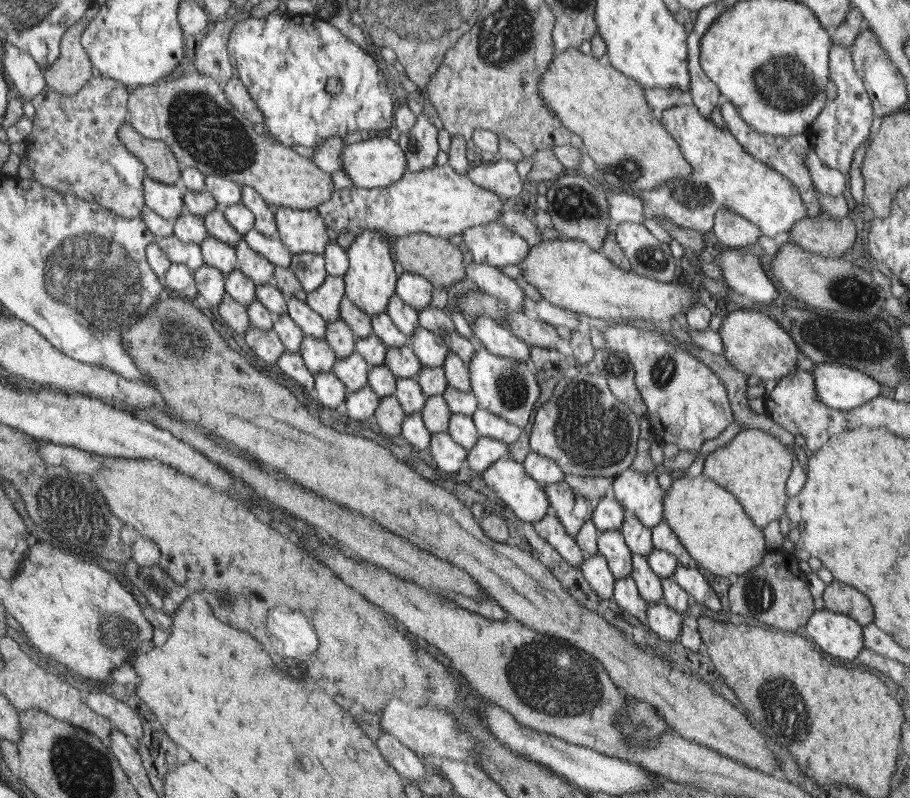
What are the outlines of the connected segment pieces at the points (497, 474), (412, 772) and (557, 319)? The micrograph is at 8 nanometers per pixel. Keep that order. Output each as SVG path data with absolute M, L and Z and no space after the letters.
M508 456L493 462L484 472L481 472L477 481L480 487L491 494L496 501L504 502L512 514L516 514L526 523L542 520L551 510L547 494L539 481L527 472L523 463Z
M382 730L383 733L377 738L377 747L380 748L382 756L392 764L392 768L402 778L420 780L425 777L427 771L419 754L410 750L403 742L394 735Z
M528 296L524 297L525 311L528 314L542 319L554 326L567 326L570 330L577 329L579 324L578 313L553 305L549 300L542 298L532 301Z

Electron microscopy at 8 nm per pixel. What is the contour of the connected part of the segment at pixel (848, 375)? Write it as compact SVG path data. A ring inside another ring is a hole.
M822 363L810 372L814 375L819 399L830 408L849 411L884 393L877 380L844 365Z

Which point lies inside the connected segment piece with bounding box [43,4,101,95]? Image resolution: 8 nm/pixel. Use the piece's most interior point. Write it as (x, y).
(71, 72)

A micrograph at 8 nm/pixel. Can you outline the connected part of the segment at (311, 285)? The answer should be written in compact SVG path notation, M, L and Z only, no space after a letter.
M309 252L293 254L290 268L307 293L315 291L328 275L323 254Z

